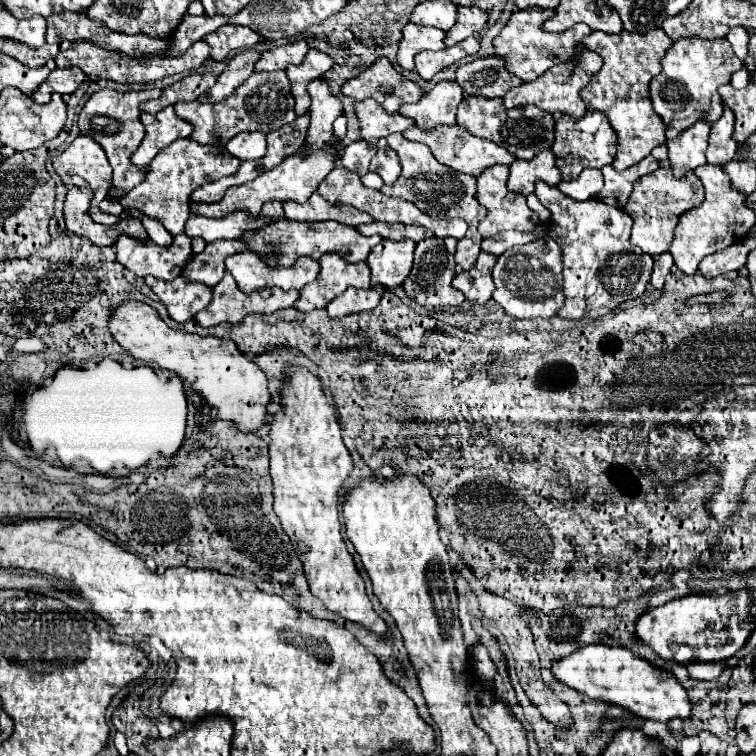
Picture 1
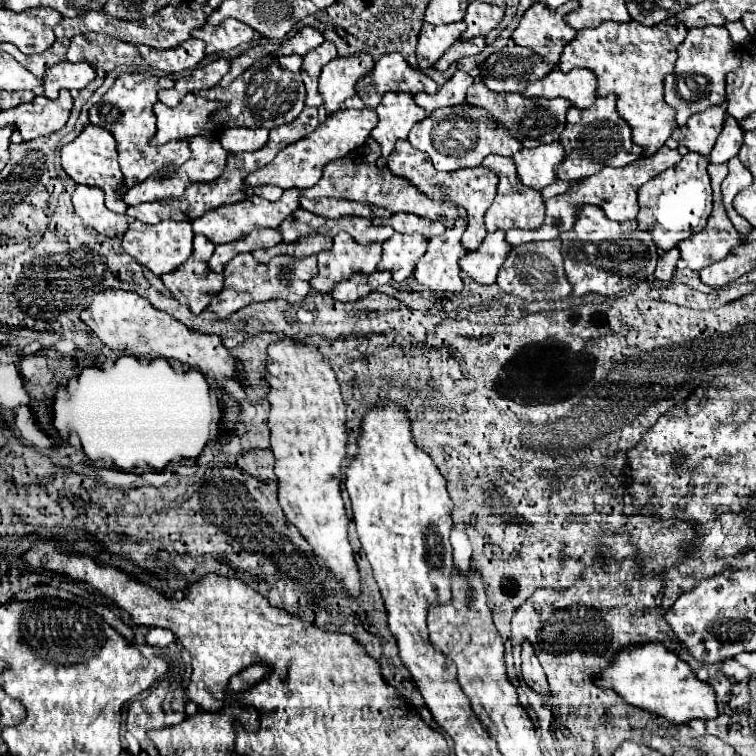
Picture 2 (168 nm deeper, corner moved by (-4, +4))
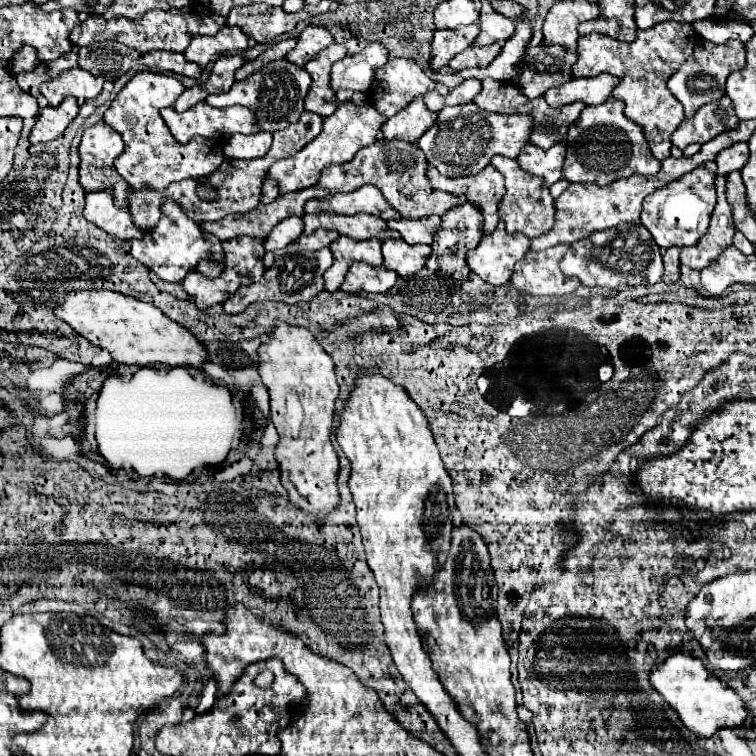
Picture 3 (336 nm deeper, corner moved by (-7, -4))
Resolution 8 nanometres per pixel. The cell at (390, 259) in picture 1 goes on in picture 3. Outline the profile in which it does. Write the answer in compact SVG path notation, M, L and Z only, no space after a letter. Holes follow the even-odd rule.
M390 238L390 240L384 240L384 244L382 244L384 266L394 270L402 278L408 278L408 276L416 274L418 270L422 270L430 252L432 252L430 246L424 246L424 244L410 246L402 238L400 240Z

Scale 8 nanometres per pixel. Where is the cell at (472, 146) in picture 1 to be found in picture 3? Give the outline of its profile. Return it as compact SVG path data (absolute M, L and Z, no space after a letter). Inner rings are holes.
M474 102L462 104L462 106L450 106L444 108L438 114L436 124L424 132L424 136L418 140L418 146L426 154L428 162L438 168L440 174L456 178L456 176L468 176L478 174L484 170L492 156L508 156L516 158L524 144L530 140L532 132L532 116L530 114L492 114L486 110L480 110Z

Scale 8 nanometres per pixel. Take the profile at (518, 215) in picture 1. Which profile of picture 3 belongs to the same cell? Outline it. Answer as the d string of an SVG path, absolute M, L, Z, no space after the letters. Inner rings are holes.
M494 156L492 166L506 178L506 194L500 202L500 218L506 222L506 232L522 232L528 238L538 238L554 226L554 198L548 188L542 188L538 176L522 170L520 164L506 156Z

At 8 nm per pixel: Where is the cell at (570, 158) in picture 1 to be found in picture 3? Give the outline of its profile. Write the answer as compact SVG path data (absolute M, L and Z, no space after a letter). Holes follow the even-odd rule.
M608 98L600 106L586 106L580 118L568 130L564 178L572 184L592 182L598 186L606 186L618 178L632 176L632 174L654 176L658 168L660 162L652 156L642 128L624 116L622 100Z

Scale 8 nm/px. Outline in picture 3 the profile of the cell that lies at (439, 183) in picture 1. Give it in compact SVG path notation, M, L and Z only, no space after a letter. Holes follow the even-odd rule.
M430 166L428 180L434 188L450 194L464 194L470 202L480 206L484 216L484 234L494 232L500 220L498 204L504 196L504 176L494 166L488 166L476 176L460 176L460 178L446 178L434 166Z

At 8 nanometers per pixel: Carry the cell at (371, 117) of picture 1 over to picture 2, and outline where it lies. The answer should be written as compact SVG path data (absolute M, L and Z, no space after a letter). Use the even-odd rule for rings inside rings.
M405 92L383 94L383 100L375 108L375 112L379 116L379 122L371 130L371 138L375 138L379 142L379 146L381 146L379 166L385 166L395 142L401 138L407 138L413 124L423 120L427 116L427 112L413 102L411 94L405 94Z

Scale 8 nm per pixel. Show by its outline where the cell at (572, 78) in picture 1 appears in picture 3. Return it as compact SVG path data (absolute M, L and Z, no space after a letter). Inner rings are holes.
M600 74L594 78L572 78L562 86L550 88L544 98L550 106L564 106L576 100L584 102L586 106L598 106L606 102L612 90L618 86L618 80L612 74Z

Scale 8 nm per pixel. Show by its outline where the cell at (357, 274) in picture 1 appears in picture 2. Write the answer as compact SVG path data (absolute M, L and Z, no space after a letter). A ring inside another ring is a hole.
M339 232L333 238L333 248L321 252L319 272L311 280L311 288L327 294L331 288L343 280L349 280L355 272L371 274L377 268L381 256L381 244L357 244L349 234Z

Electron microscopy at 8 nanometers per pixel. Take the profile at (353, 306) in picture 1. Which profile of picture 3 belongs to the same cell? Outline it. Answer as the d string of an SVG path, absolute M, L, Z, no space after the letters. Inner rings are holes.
M354 262L346 274L346 280L342 282L340 290L348 292L348 294L356 294L360 290L364 292L386 292L396 284L396 274L392 270L388 270L386 266L380 268L372 268L370 264L362 264L362 262Z

